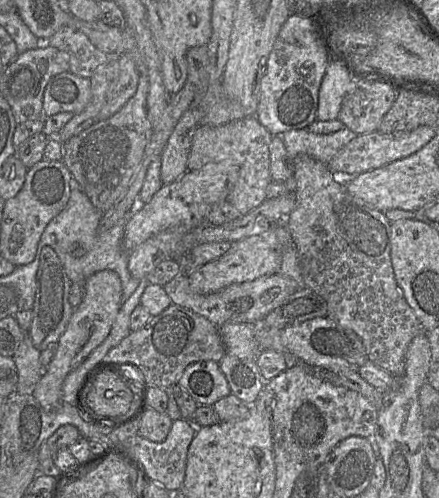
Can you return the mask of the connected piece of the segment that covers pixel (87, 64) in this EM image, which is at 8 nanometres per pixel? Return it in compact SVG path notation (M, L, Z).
M69 26L60 28L46 43L67 53L69 57L69 72L83 78L90 79L96 69L106 64L111 57L100 51L84 33Z

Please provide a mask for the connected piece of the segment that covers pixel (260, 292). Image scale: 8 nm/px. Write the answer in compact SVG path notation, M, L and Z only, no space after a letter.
M184 272L163 286L172 303L204 316L218 328L227 321L235 323L261 322L272 310L301 287L305 286L279 272L253 281L232 284L208 295L194 293L190 288L188 276Z

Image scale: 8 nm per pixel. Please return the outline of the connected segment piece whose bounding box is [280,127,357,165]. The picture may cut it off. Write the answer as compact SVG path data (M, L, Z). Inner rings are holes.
M348 127L331 134L315 134L308 129L290 130L282 134L290 163L299 154L306 154L327 164L346 144L357 136Z

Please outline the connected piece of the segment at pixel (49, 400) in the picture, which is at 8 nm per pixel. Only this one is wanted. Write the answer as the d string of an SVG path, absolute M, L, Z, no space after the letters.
M101 270L86 280L82 302L74 308L68 325L56 344L54 355L32 393L45 410L52 411L60 407L62 385L66 376L76 369L109 335L122 305L121 295L121 280L119 275L112 270Z

